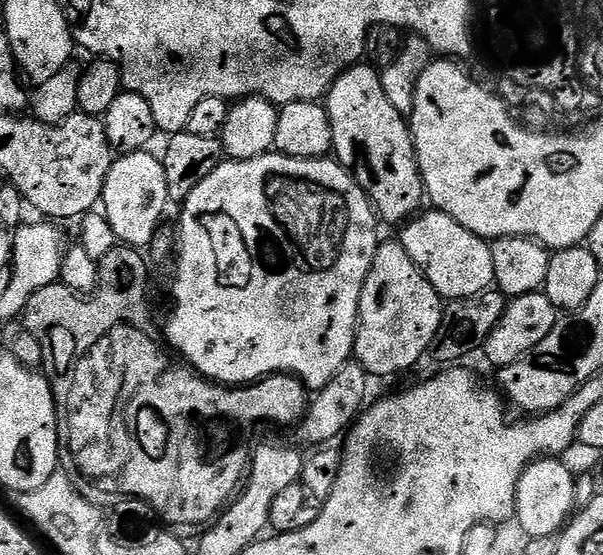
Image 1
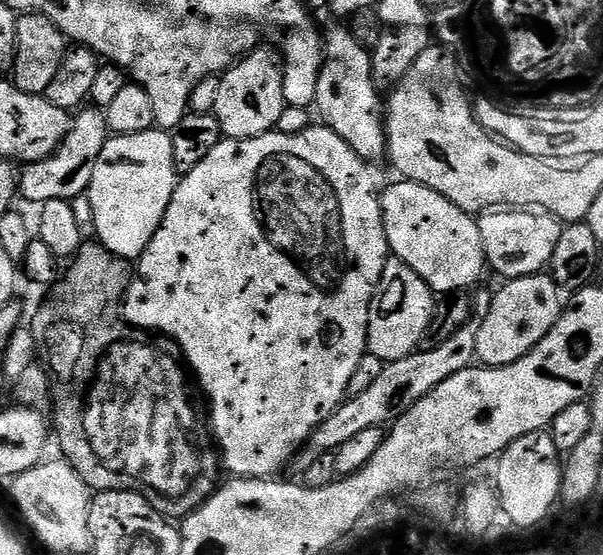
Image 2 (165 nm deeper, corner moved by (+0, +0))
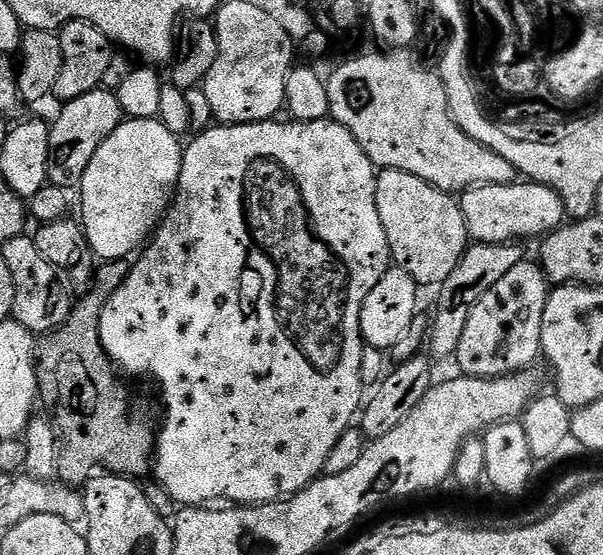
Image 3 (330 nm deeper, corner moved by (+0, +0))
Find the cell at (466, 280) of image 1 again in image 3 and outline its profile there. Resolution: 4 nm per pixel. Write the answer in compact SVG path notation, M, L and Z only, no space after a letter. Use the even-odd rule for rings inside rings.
M385 168L376 177L376 201L378 218L382 218L382 230L386 230L386 242L390 246L393 265L410 274L410 278L414 278L417 286L444 284L446 278L454 274L454 266L458 266L458 262L470 246L466 218L462 218L457 197L438 190L430 182L414 174L406 174L406 170Z

